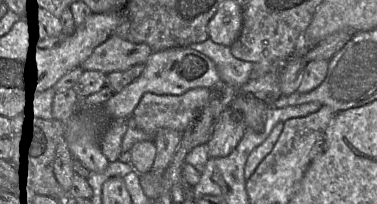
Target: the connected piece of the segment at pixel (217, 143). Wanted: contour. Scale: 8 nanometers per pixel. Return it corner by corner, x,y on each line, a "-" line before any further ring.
231,108
223,111
207,142
209,158
229,155
243,137
245,128
244,122
235,117

